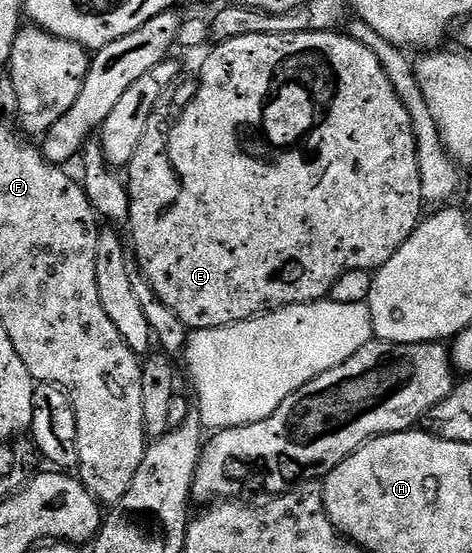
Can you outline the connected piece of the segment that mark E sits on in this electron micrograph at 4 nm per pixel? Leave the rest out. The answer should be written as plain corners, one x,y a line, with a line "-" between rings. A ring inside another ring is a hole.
308,30
300,34
238,36
238,40
226,40
211,48
213,50
200,70
200,87
181,112
180,119
165,134
157,128
149,129
126,167
130,200
126,229
132,233
130,250
135,265
138,270
140,265
139,273
150,284
158,300
162,300
189,331
232,326
282,306
327,299
340,278
355,270
375,272
384,266
386,260
410,240
426,210
410,112
406,112
406,104
398,100
390,76
386,76
382,64
378,64
378,56
374,56
366,44
358,44
358,40
346,32

